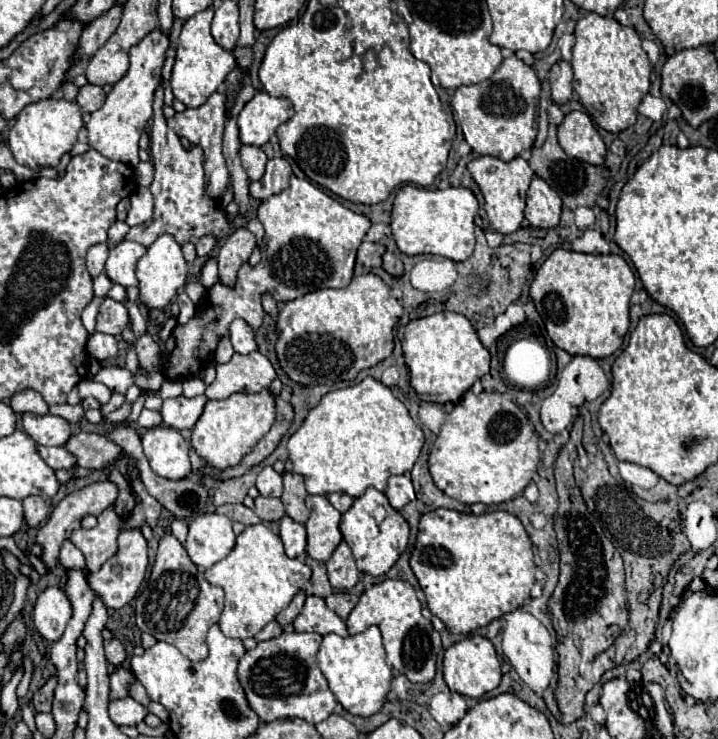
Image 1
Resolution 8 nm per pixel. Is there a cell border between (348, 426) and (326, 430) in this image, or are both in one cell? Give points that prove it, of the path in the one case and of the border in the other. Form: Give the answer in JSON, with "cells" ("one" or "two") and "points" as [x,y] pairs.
{"cells":"one","points":[[337,432]]}

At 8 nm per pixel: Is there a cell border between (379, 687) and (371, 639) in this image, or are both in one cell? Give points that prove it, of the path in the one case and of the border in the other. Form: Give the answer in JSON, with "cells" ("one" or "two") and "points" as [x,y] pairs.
{"cells":"one","points":[[374,663]]}

